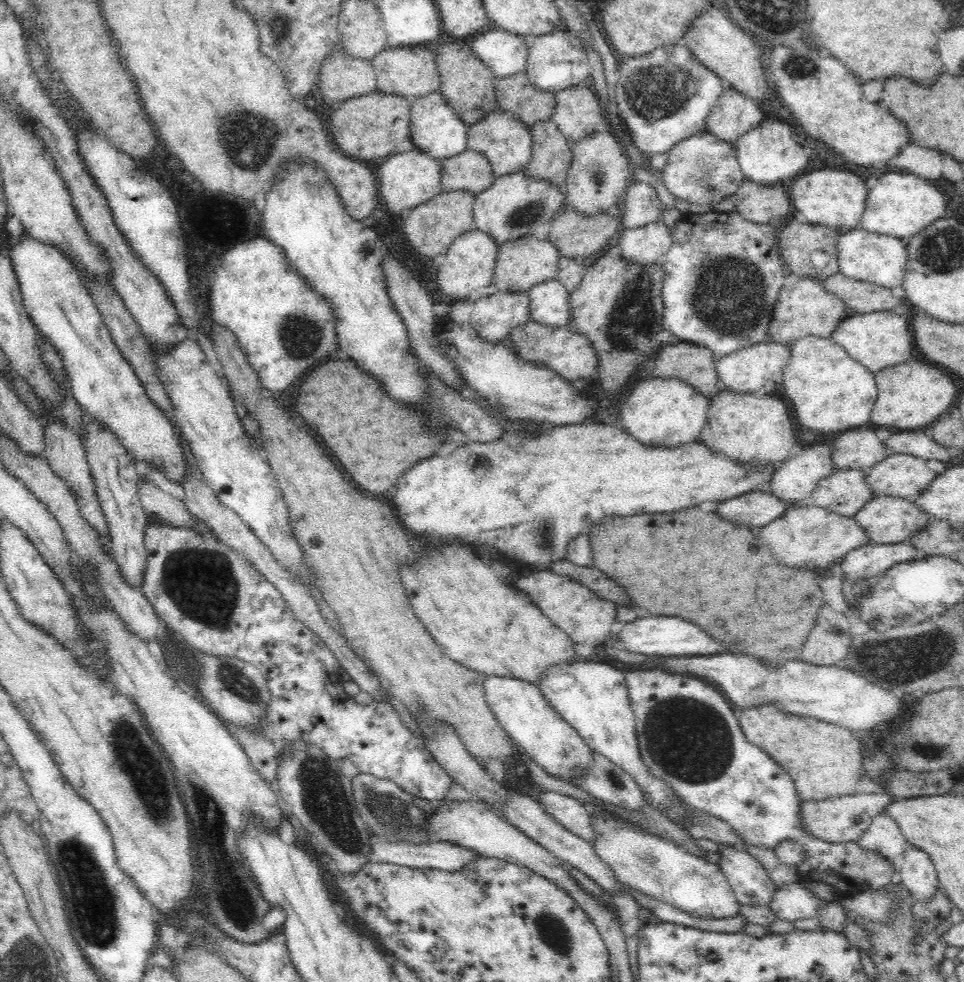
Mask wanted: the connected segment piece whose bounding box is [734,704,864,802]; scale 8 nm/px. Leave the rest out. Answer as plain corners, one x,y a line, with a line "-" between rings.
760,704
760,706
754,708
744,709
735,707
734,714
738,719
745,739
750,744
759,746
766,751
766,754
790,775
800,801
824,801
841,795
856,795
856,784
858,784
864,773
862,770
862,742
854,735
854,731
810,716
786,714
769,704

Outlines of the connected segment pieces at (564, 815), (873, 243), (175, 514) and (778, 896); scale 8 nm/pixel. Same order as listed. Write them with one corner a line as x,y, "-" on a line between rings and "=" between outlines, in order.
542,791
537,802
566,830
591,844
597,840
590,821
591,812
578,800
553,791
=
857,226
854,229
840,231
837,237
837,261
839,270
846,278
861,280
900,290
907,264
906,241
895,236
874,234
=
139,474
136,483
138,483
138,495
140,495
140,503
142,503
146,518
154,516
154,518
164,520
165,525
188,528
202,535
215,537
205,522
191,516
183,500
166,494
152,479
143,478
=
800,883
776,886
776,892
768,905
776,917
788,922
817,918
821,910
820,897

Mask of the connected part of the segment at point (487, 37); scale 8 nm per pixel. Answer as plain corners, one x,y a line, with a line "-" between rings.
489,26
470,38
475,56
493,72
495,78
523,72
528,56
525,36

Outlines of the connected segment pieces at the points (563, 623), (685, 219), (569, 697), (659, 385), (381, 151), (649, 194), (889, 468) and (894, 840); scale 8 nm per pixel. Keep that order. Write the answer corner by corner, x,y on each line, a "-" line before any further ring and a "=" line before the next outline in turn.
549,569
534,572
526,578
518,578
516,584
520,592
526,593
530,600
549,618
554,626
563,630
575,643
596,646
604,644
603,640
610,634
612,624
616,621
617,603
598,598
590,588
570,580
562,575
556,575
=
711,210
683,213
676,228
669,231
672,244
661,261
665,272
662,281
664,331
672,333
680,342
709,348
715,360
740,348
767,342
773,311
788,274
777,246
776,228
770,223
754,224
744,220
735,210
721,213
=
590,661
564,662
564,664
554,664
548,666
544,670
544,674
538,680
538,686
542,691
550,706
584,739
584,742
598,754
603,754
608,760
617,764
628,775
634,778
638,789
643,795
648,795
652,799
652,803
656,805
656,809
680,825
680,820
684,818
685,808
681,808
681,799
673,792
673,789
660,777
653,776
642,761
640,751
638,750
638,737
636,737
636,729
634,728
634,713
630,706
628,689
624,671
610,666
609,663
=
649,377
634,384
626,400
622,400
620,424
644,446
670,448
699,441
707,420
709,399
679,378
=
379,91
348,99
334,107
330,130
327,130
338,150
349,157
357,157
361,162
368,162
387,158
391,152
400,151
409,145
412,100
399,94
384,94
=
630,181
618,210
621,227
638,228
657,222
661,219
664,206
658,199
654,187
641,181
=
892,454
884,457
866,472
865,481
873,490
874,496
897,496
913,500
934,480
936,473
926,467
926,460
912,455
=
884,812
871,821
858,845
867,852
877,852
888,862
897,863
906,852
907,841
896,821

